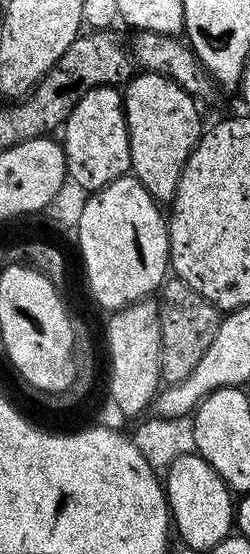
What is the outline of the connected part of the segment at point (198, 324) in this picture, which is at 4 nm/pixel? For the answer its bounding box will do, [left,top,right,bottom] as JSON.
[158,278,222,385]

